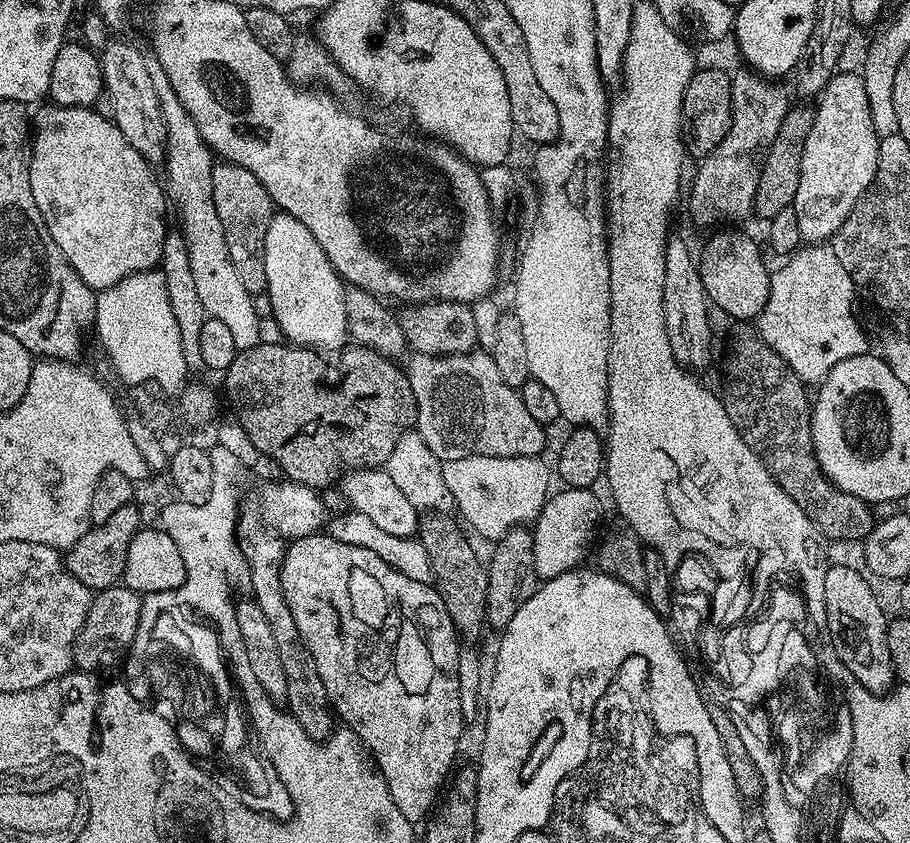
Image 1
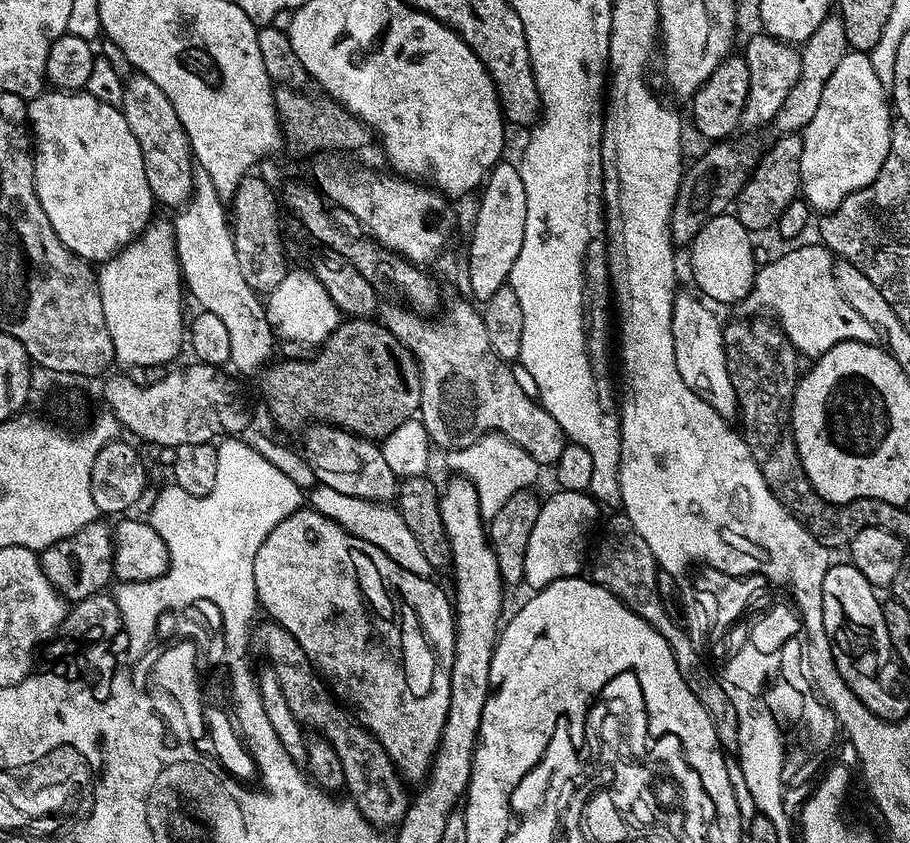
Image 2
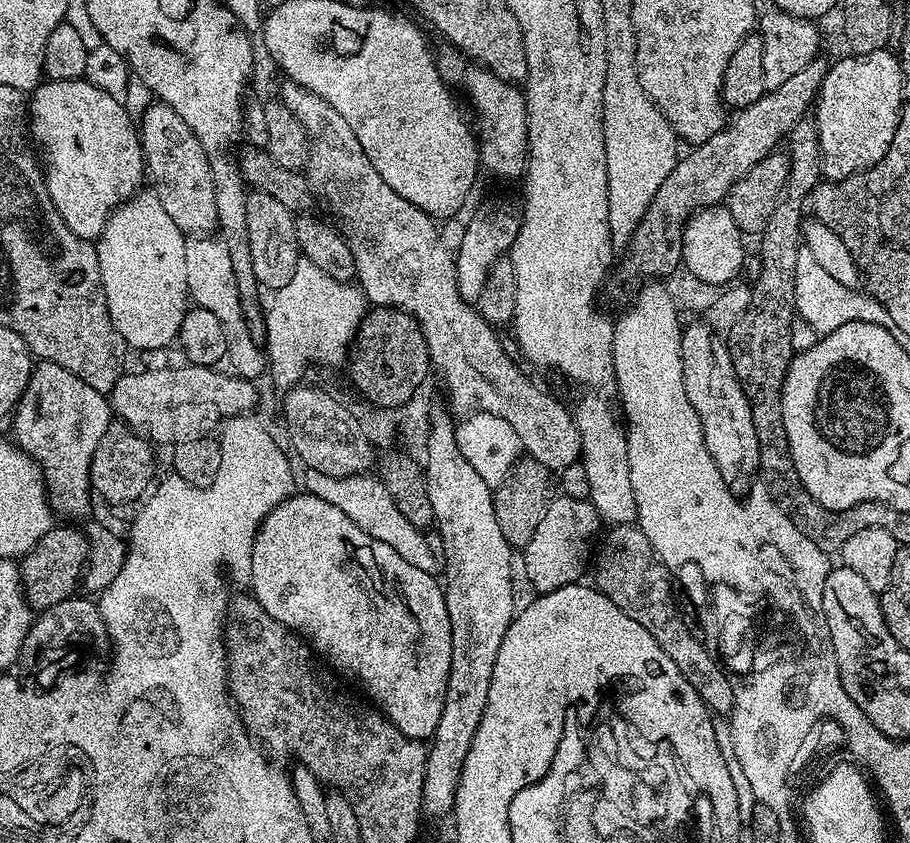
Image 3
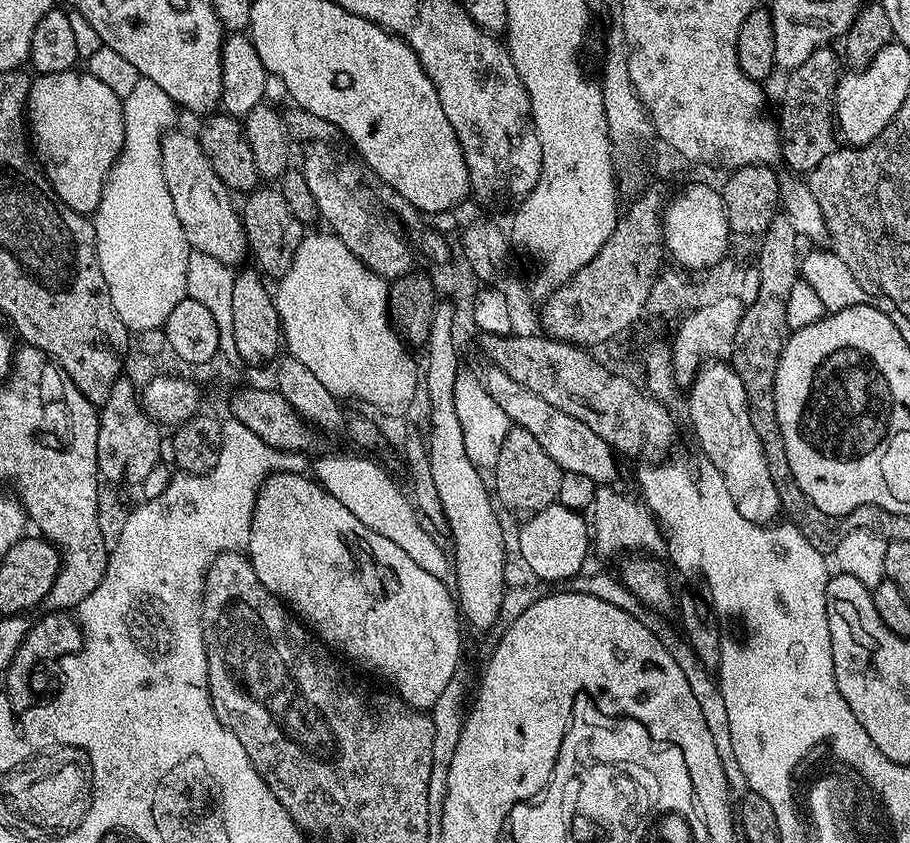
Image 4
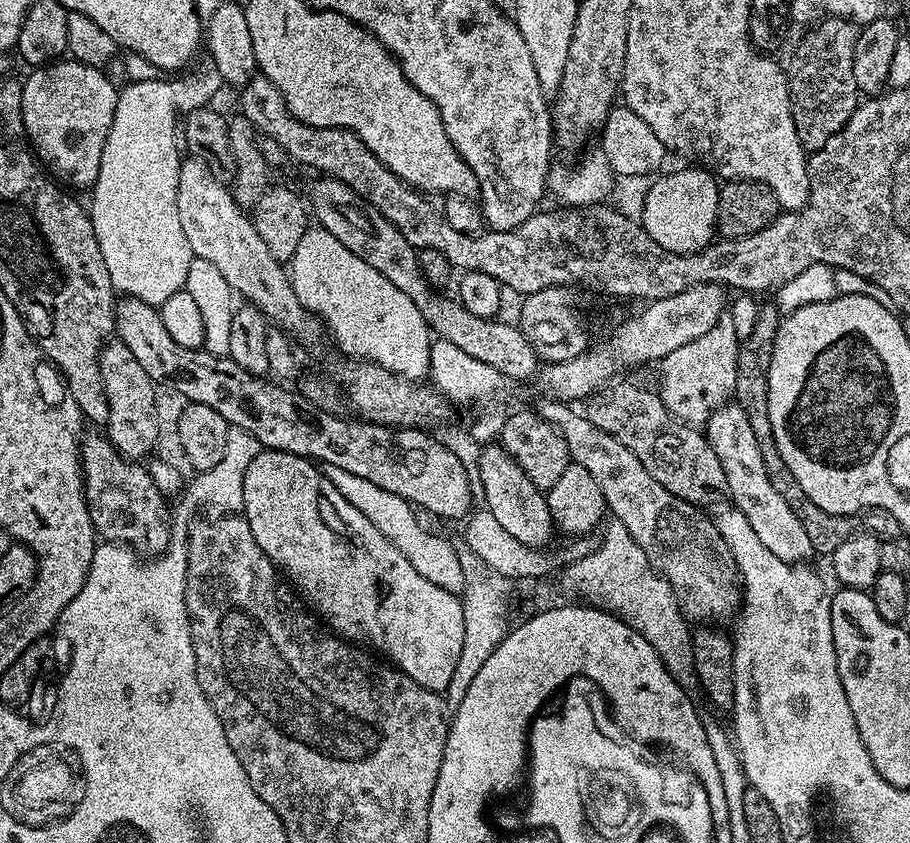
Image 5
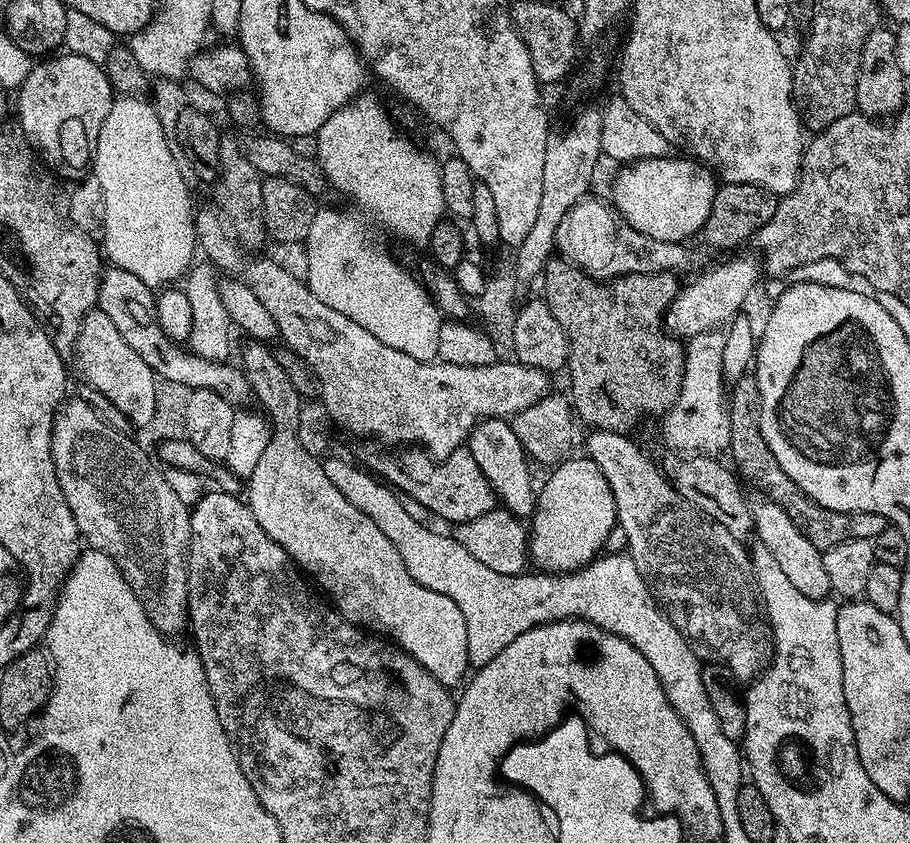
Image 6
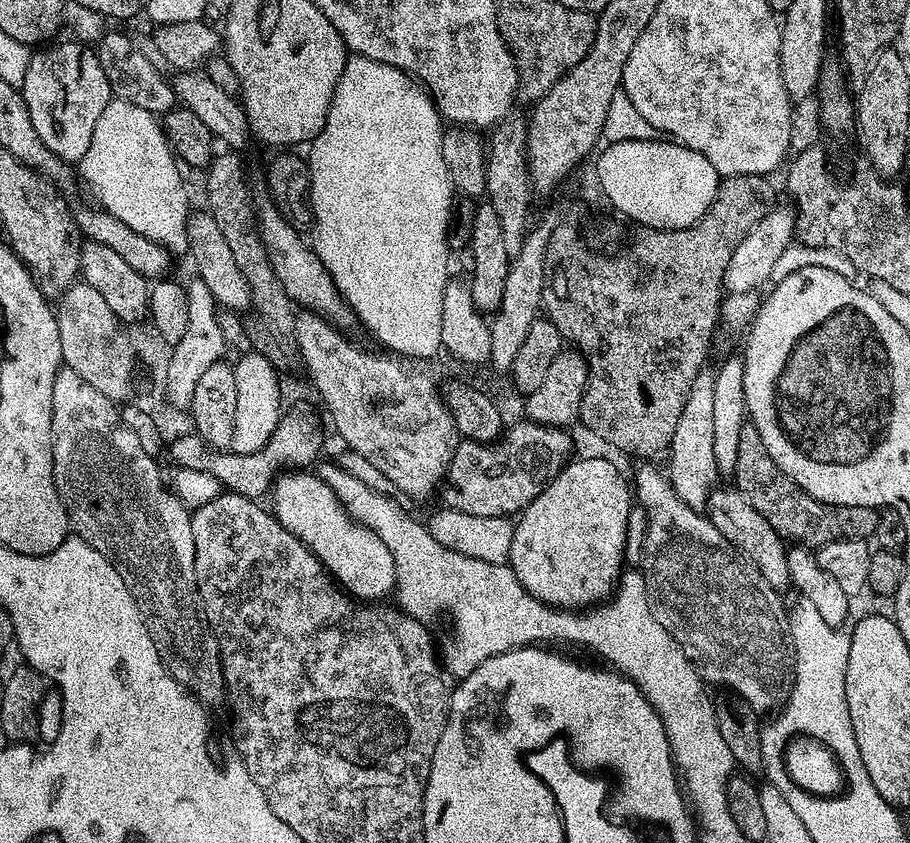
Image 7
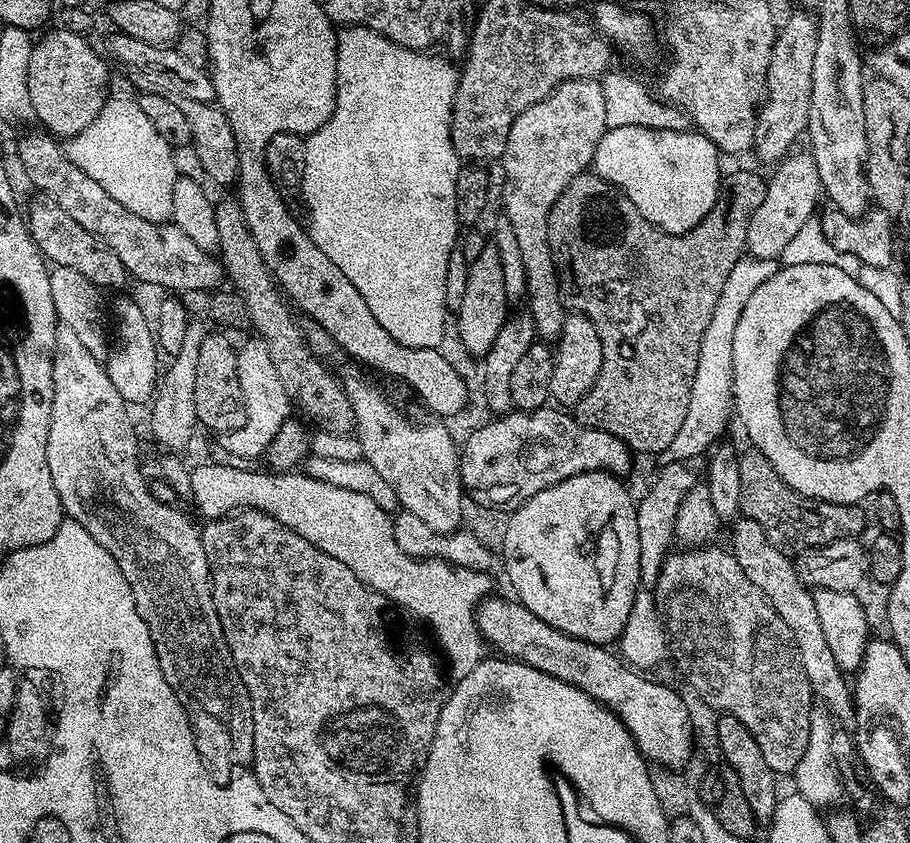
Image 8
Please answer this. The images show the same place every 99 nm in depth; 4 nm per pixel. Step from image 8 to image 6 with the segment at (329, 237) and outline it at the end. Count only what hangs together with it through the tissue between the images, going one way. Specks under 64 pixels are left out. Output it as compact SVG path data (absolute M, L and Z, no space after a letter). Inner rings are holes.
M357 98L342 106L321 126L314 137L315 159L324 179L349 196L380 224L404 240L427 241L434 226L445 215L440 164L419 152L392 125L388 112L376 100ZM321 207L310 226L306 283L318 302L326 302L338 314L346 314L362 330L370 330L378 342L402 350L415 360L435 361L442 317L427 288L415 275L395 264L384 252L375 252L364 241L360 228L344 212Z

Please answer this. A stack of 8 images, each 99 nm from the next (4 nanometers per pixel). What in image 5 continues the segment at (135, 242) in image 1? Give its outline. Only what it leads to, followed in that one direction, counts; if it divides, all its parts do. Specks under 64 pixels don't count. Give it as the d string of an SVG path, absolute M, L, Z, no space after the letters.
M61 58L51 64L33 67L29 72L32 73L26 78L23 77L22 80L24 85L22 118L24 119L24 133L28 136L29 145L34 149L39 163L61 185L67 186L69 189L91 189L98 178L102 150L106 146L106 138L110 134L110 126L114 122L118 95L117 85L112 85L113 81L101 69L80 64L73 58Z

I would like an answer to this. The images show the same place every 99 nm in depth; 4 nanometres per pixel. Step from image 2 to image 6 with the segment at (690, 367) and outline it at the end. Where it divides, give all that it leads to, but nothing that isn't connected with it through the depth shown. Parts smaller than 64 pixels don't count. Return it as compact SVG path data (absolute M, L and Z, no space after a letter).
M759 494L753 495L750 503L755 539L760 539L757 541L762 547L770 550L774 562L778 562L780 569L786 573L786 579L794 585L794 590L806 594L806 598L811 600L825 599L832 592L832 587L830 577L826 574L821 549L815 548L810 542L810 538L806 538L806 534L802 534L802 530L798 530L798 526L792 521L790 514L786 514L786 510L782 510L782 506L778 506L774 501L767 500Z

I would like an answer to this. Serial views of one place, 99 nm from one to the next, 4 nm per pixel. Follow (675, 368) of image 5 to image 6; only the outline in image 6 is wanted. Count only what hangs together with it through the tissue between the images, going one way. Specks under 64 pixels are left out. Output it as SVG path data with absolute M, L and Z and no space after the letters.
M716 330L703 332L687 341L682 387L674 406L660 422L667 446L677 452L718 456L729 449L730 420L722 366L724 342L724 334Z

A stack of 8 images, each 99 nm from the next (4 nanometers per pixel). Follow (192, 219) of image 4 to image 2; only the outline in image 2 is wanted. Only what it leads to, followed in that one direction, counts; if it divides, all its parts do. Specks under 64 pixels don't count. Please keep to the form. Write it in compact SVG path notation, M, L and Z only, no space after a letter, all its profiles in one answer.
M139 74L125 79L124 97L120 108L126 122L130 122L130 130L134 138L138 138L138 146L142 146L142 162L146 162L146 182L150 182L150 190L157 201L169 204L172 210L179 209L192 199L192 174L194 157L192 147L186 138L186 130L182 130L182 122L178 122L178 114L174 114L174 106L170 106L170 98L150 82L150 78Z

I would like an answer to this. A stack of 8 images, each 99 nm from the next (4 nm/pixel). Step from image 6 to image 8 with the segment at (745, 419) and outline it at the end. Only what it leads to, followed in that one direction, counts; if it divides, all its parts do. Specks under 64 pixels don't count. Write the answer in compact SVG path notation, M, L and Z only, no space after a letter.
M755 446L739 453L739 481L741 483L740 512L747 519L758 522L766 530L766 538L778 546L789 558L811 548L821 548L835 540L860 540L870 516L860 504L832 504L826 498L798 494L795 488L780 477L778 470Z

